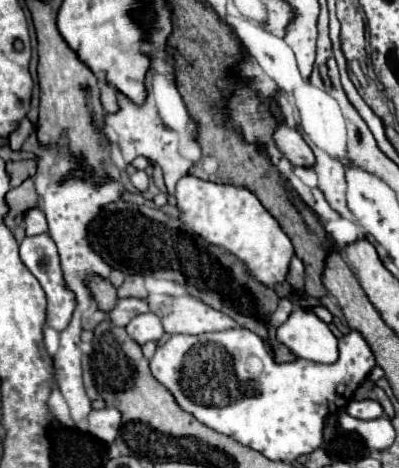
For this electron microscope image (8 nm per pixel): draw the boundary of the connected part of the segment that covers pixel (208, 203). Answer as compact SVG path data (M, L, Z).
M184 176L178 182L178 210L180 220L198 236L214 246L222 246L244 262L246 270L264 286L272 288L278 282L286 280L290 258L294 248L290 238L282 232L280 224L262 208L260 200L246 188L214 184L200 180L196 176Z

